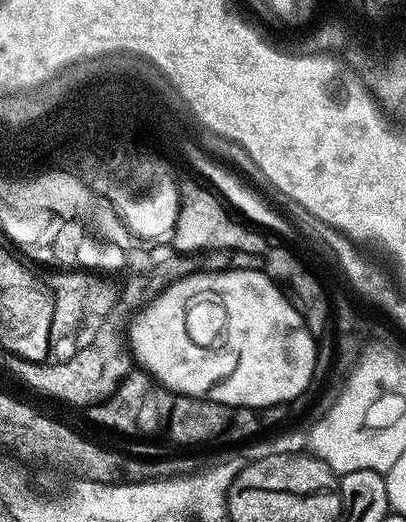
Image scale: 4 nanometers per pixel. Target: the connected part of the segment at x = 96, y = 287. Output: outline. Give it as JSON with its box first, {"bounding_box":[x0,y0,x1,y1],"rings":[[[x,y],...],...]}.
{"bounding_box":[46,269,121,363],"rings":[[[66,269],[54,274],[46,281],[55,303],[48,350],[49,358],[60,363],[72,359],[77,352],[90,345],[93,337],[99,336],[103,330],[101,324],[114,307],[119,306],[121,284],[112,277],[84,269]]]}

